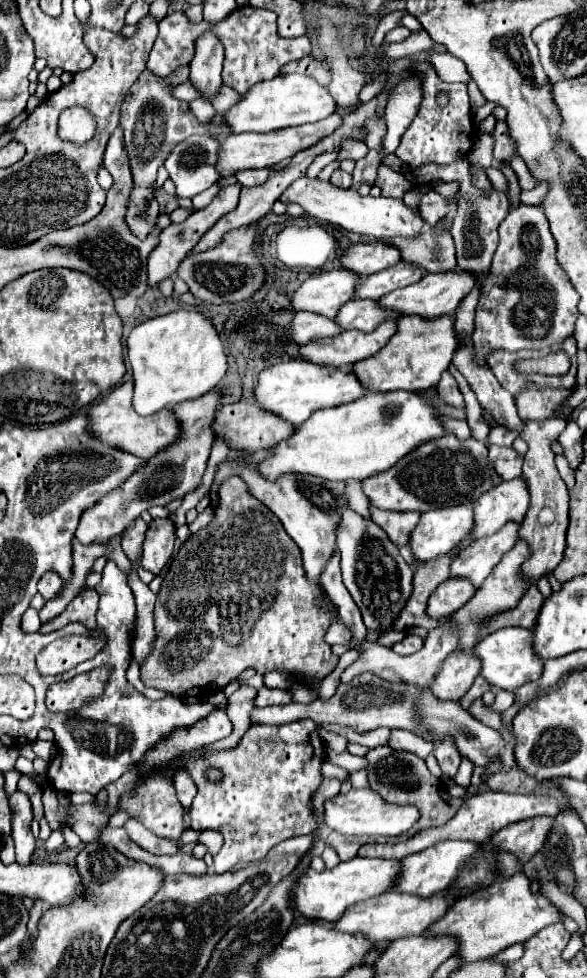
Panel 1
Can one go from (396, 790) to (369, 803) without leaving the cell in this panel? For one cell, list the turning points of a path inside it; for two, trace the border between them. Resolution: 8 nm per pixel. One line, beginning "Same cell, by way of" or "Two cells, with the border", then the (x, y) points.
Two cells, with the border (368, 787), (375, 791), (376, 795), (379, 795), (380, 799), (385, 800), (385, 802), (411, 805), (419, 809), (419, 820), (413, 826)

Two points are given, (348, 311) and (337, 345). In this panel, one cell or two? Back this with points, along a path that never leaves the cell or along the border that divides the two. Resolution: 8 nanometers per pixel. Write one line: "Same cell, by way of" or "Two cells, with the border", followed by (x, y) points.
Two cells, with the border (340, 331), (357, 329), (364, 330), (365, 332), (370, 332), (375, 330), (375, 328), (383, 320), (395, 320)

